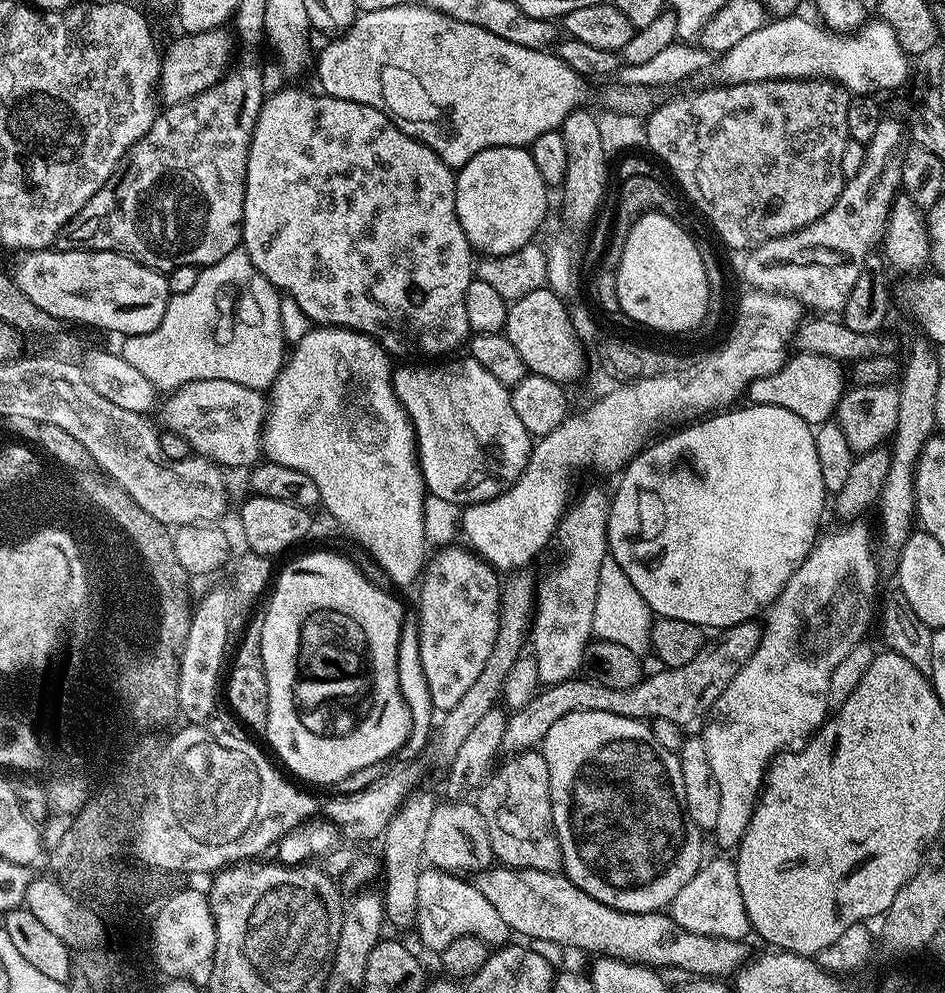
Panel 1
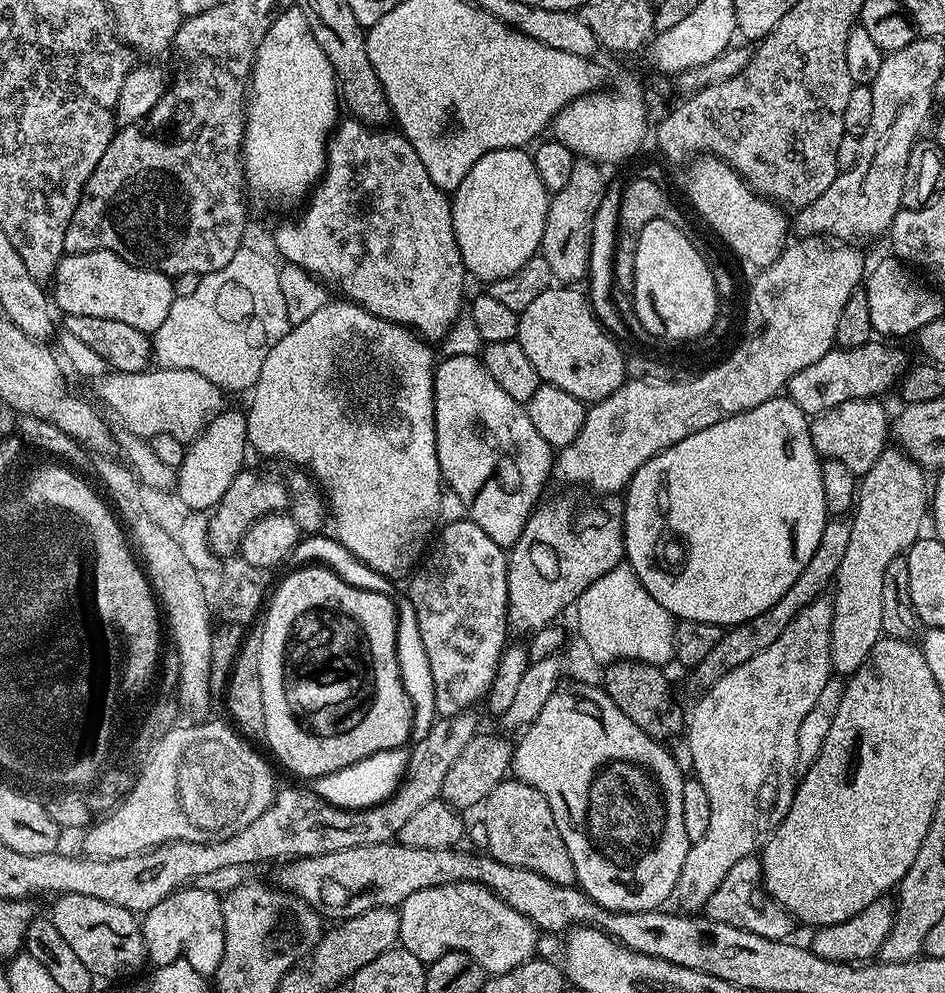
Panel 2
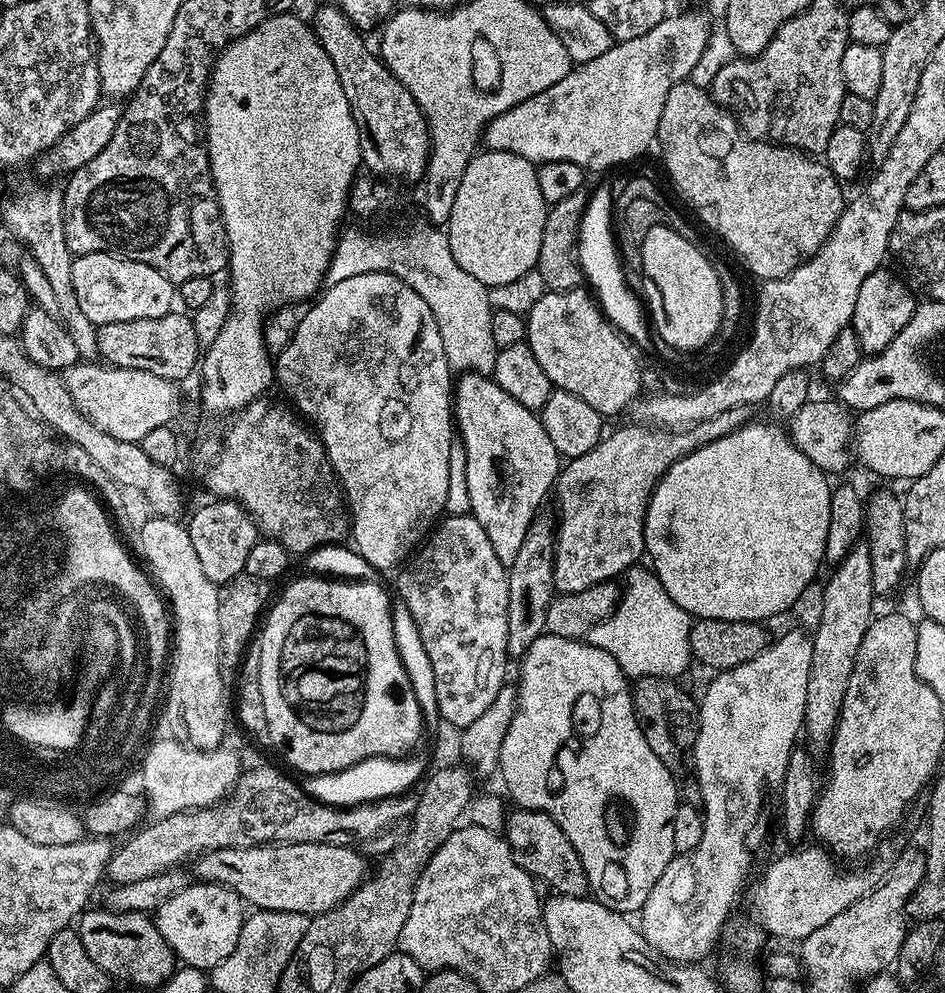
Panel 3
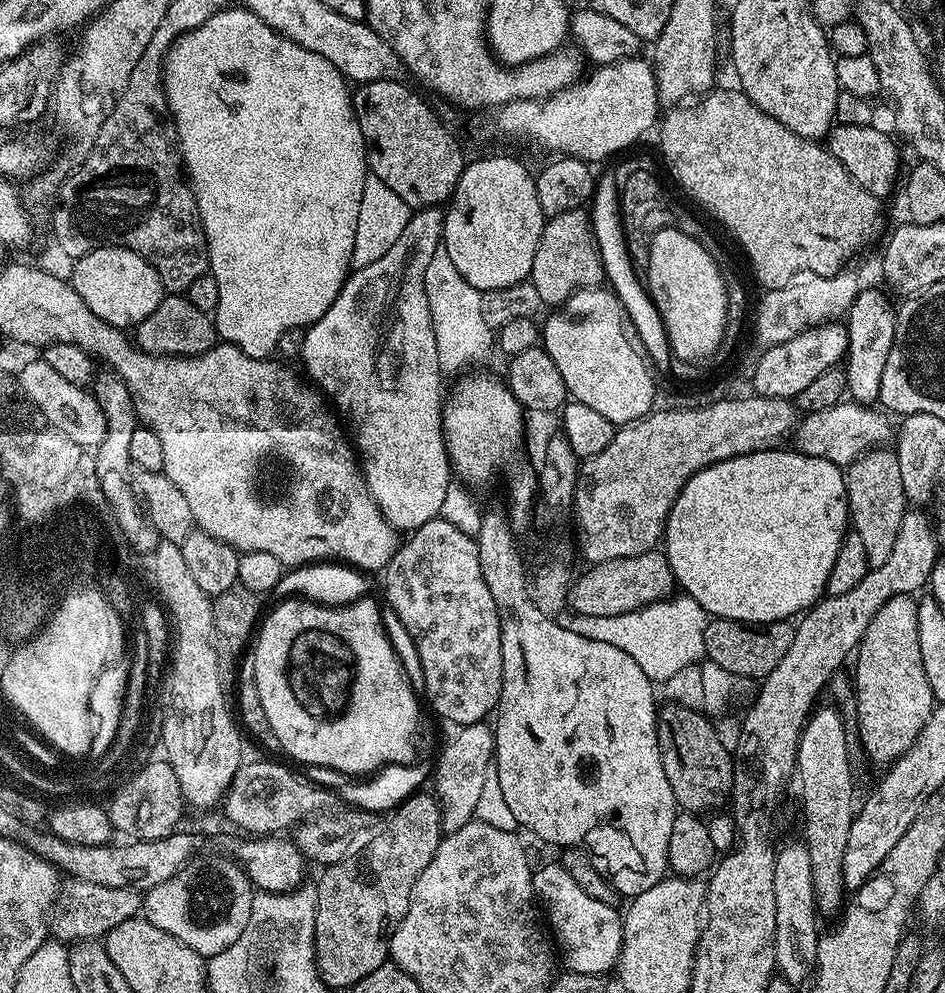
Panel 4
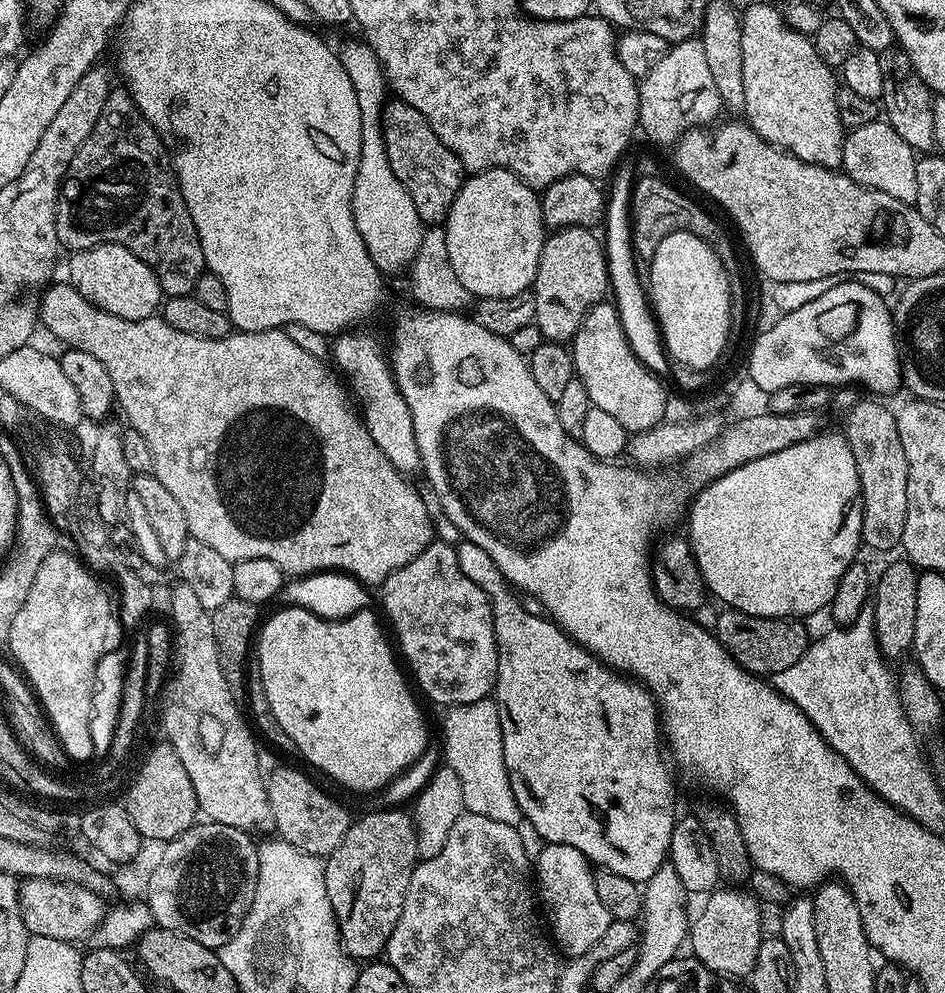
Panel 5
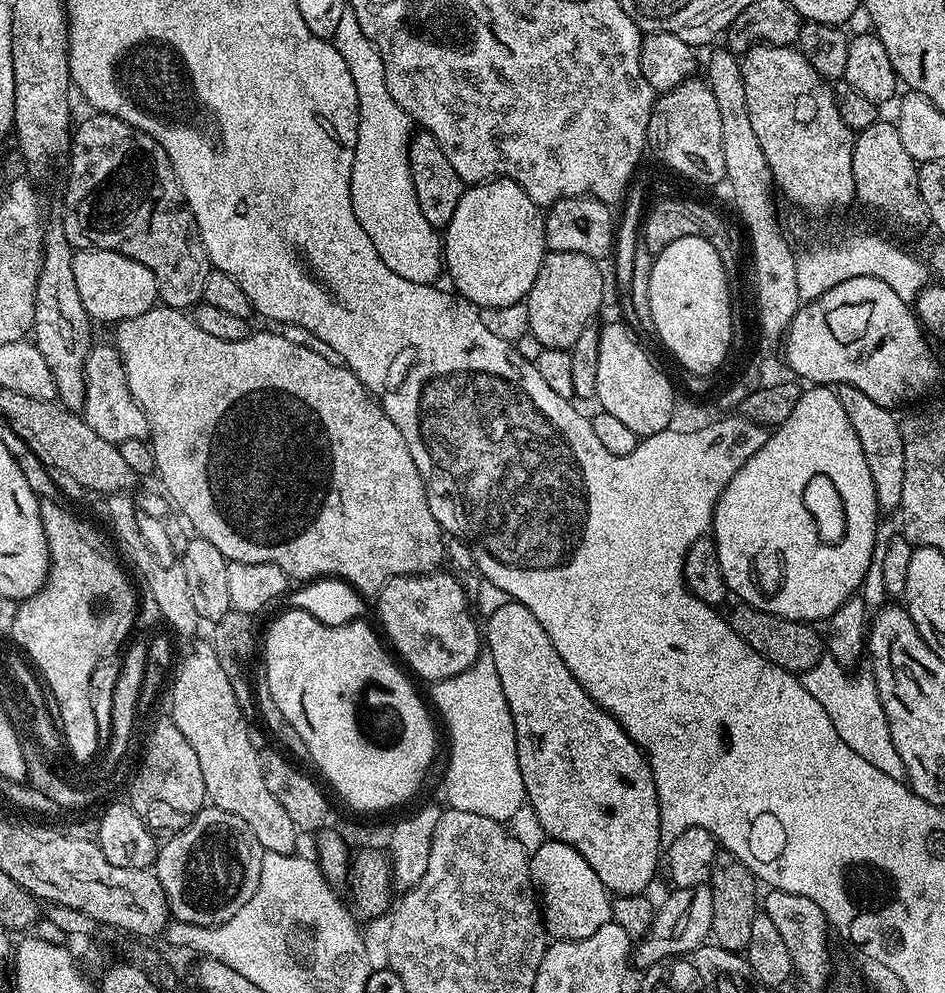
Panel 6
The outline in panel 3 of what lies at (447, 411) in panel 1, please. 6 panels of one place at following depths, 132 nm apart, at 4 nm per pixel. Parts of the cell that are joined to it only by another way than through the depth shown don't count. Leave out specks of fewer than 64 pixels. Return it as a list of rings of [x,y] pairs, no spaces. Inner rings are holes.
[[[465,372],[454,384],[454,424],[458,429],[458,438],[466,450],[466,490],[470,494],[470,515],[486,530],[498,562],[510,565],[518,555],[522,542],[526,539],[526,530],[538,514],[540,503],[549,499],[562,467],[562,458],[554,450],[554,442],[546,435],[537,413],[526,410],[522,402],[514,402],[502,386],[492,381],[491,375],[483,372]]]

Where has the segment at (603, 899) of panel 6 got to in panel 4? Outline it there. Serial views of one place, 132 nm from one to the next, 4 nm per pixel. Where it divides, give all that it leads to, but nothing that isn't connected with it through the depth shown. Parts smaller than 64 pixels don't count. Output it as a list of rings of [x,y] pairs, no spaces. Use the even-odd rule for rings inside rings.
[[[559,862],[541,863],[532,873],[532,894],[548,915],[547,927],[554,937],[562,964],[569,972],[604,976],[620,963],[620,943],[624,941],[622,916],[613,905],[590,898]]]

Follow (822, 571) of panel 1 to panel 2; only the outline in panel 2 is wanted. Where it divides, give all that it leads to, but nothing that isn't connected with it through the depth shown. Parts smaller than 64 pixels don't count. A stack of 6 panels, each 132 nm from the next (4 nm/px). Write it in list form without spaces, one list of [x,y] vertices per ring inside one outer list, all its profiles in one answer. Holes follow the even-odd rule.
[[[821,598],[798,613],[794,622],[782,630],[782,635],[762,654],[754,654],[750,662],[742,662],[713,684],[707,685],[704,697],[693,706],[686,720],[686,739],[694,756],[695,779],[706,786],[710,797],[710,826],[702,838],[689,847],[682,874],[678,874],[675,903],[680,903],[685,913],[696,914],[707,905],[710,894],[718,890],[722,878],[730,874],[730,866],[738,858],[753,855],[771,836],[772,831],[786,818],[792,805],[794,776],[797,773],[798,726],[806,718],[822,694],[822,686],[833,675],[830,658],[830,626],[832,625],[831,599]]]

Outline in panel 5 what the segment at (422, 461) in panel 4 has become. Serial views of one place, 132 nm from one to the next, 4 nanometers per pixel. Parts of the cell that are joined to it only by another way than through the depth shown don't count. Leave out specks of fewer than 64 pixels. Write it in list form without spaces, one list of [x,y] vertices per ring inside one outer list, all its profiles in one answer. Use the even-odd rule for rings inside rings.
[[[349,330],[341,332],[331,341],[330,356],[336,359],[335,367],[339,375],[346,381],[364,424],[370,430],[370,436],[382,454],[390,458],[390,462],[405,474],[419,473],[422,468],[418,442],[414,434],[414,422],[410,418],[410,406],[400,393],[396,377],[392,374],[389,353],[380,345],[376,336],[371,336],[364,330]],[[340,367],[340,368],[339,368]],[[348,379],[348,380],[347,380]]]

